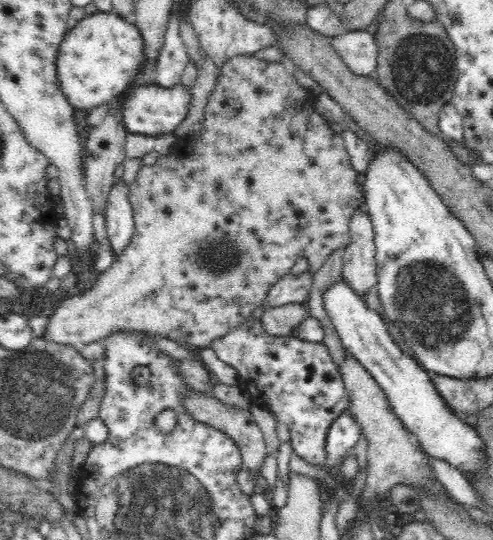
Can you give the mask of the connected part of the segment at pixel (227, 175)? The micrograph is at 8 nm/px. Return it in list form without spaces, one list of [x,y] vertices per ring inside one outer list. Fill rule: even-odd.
[[[238,55],[231,57],[220,67],[217,85],[207,99],[203,131],[200,133],[203,145],[195,147],[197,155],[183,155],[183,159],[177,155],[163,155],[158,157],[153,165],[139,169],[136,179],[128,187],[134,219],[134,232],[129,245],[119,253],[119,257],[105,272],[100,273],[91,289],[74,297],[60,297],[61,303],[57,311],[50,315],[45,332],[41,335],[45,340],[82,347],[92,342],[101,342],[111,333],[133,331],[158,335],[194,348],[207,348],[215,339],[224,337],[223,335],[248,321],[252,312],[264,303],[271,287],[275,286],[281,277],[290,273],[299,255],[307,258],[310,271],[315,273],[323,267],[329,255],[345,249],[350,240],[350,219],[365,201],[363,188],[358,182],[358,171],[351,165],[343,136],[314,108],[316,96],[311,90],[299,85],[295,73],[287,71],[283,65],[285,63],[282,60],[266,62],[255,55]]]

